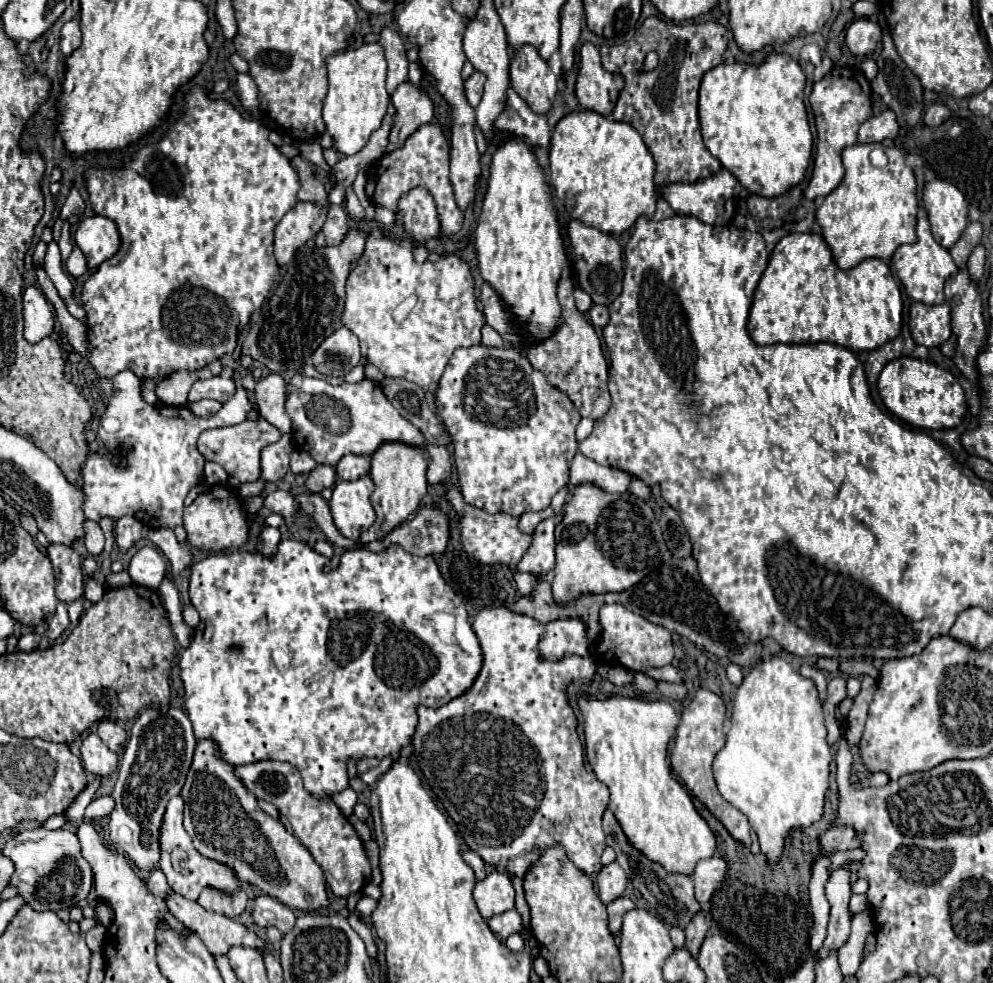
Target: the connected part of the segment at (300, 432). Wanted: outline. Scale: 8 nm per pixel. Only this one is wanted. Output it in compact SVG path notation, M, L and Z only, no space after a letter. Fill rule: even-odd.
M295 374L287 380L287 414L293 422L293 444L313 456L317 464L335 466L345 454L371 456L383 442L397 440L411 446L425 446L423 434L407 422L387 400L379 384L361 380L357 384L343 382L331 386L325 380Z

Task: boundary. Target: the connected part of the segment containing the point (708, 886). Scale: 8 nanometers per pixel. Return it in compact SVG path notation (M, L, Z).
M713 856L697 862L691 878L695 882L695 898L701 906L711 900L715 888L721 884L725 876L725 870L727 870L727 862L721 856Z

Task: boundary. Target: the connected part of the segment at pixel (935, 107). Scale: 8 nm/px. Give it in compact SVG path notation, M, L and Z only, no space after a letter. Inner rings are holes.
M931 104L927 110L925 110L925 116L923 116L923 122L927 126L939 126L941 122L945 122L945 118L951 116L951 110L945 106L945 104Z

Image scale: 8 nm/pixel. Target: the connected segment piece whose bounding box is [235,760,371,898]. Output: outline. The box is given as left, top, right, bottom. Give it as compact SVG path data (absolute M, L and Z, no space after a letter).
M263 760L263 762L237 766L235 774L249 788L249 792L259 792L261 798L277 806L281 818L289 820L289 826L293 828L295 836L321 866L325 874L325 882L335 896L347 898L349 894L355 894L363 890L365 884L369 884L371 864L367 860L361 838L347 822L347 818L341 814L341 810L335 806L335 802L315 798L303 788L301 774L295 766L291 766L289 762Z

